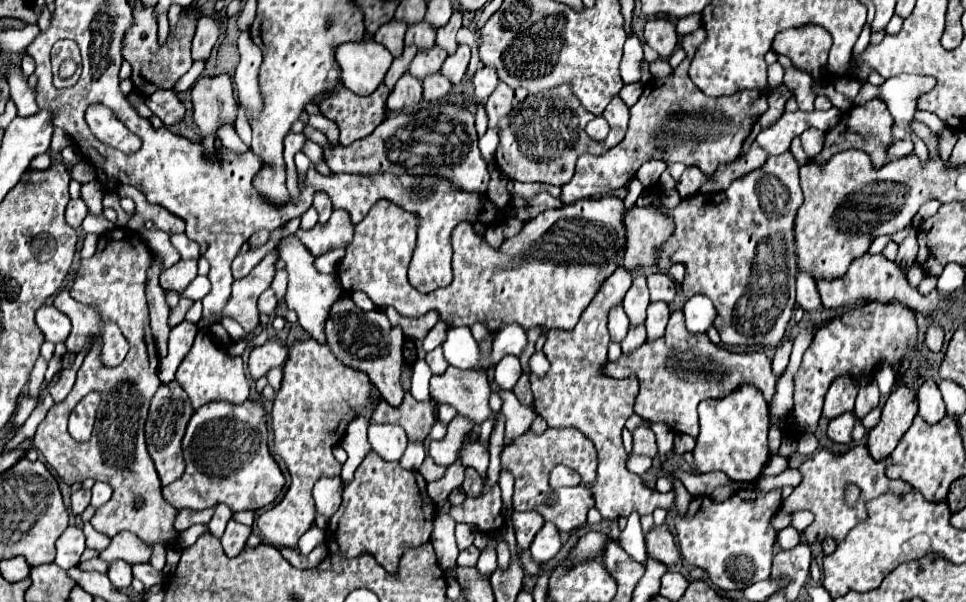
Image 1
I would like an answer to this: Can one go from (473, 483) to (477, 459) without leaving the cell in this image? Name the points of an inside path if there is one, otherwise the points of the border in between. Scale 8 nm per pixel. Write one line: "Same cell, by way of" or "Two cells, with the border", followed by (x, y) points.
Two cells, with the border (467, 468), (474, 468), (478, 472), (478, 475), (480, 475), (480, 477), (483, 477), (483, 480), (485, 481)

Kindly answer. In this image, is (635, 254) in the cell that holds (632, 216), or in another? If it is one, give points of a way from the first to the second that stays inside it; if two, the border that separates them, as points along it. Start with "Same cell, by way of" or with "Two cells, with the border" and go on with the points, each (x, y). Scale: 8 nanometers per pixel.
Same cell, by way of (636, 235)

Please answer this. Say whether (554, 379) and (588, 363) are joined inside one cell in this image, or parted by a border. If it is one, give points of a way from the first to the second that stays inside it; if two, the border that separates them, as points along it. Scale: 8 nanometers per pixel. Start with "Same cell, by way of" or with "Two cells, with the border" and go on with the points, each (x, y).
Same cell, by way of (561, 386)

